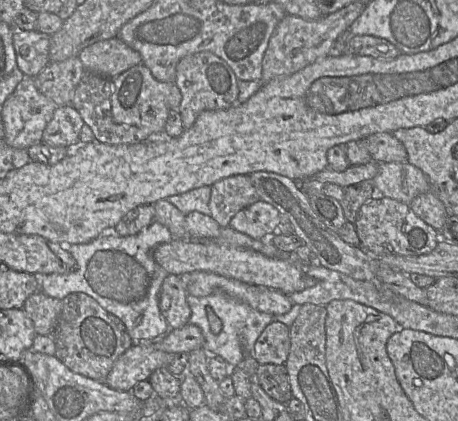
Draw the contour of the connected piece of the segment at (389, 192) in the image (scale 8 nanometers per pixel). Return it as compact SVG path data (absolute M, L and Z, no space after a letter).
M408 161L381 163L379 172L371 181L377 194L398 200L407 205L409 205L416 196L431 190L427 176Z

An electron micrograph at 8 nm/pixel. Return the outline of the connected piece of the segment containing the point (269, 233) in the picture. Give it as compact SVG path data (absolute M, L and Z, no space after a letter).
M259 200L236 213L228 227L255 240L265 240L275 235L279 220L278 210Z

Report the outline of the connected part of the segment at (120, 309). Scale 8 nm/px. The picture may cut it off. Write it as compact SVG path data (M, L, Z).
M155 220L131 236L114 233L115 228L86 244L64 244L76 261L76 269L67 274L35 274L38 291L59 300L71 293L85 293L123 322L134 344L156 341L172 329L159 309L161 287L169 274L153 259L152 251L174 237L166 226Z

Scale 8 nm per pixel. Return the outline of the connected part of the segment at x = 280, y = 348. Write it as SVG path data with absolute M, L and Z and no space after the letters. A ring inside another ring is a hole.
M281 322L270 323L255 342L253 357L258 365L283 365L290 351L289 327Z

